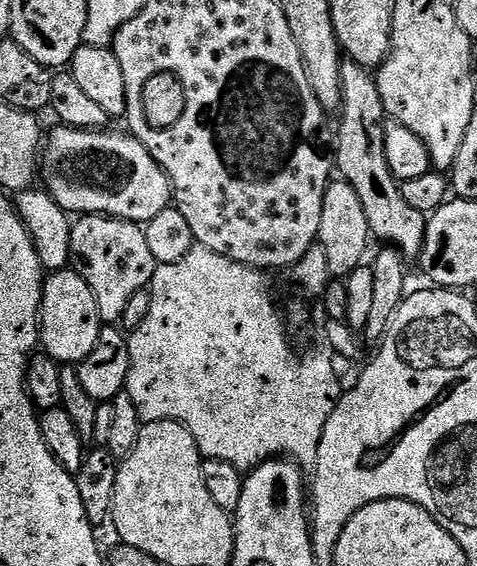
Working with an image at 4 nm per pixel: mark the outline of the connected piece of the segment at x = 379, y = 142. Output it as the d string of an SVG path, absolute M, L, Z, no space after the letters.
M342 61L341 93L343 109L339 114L341 127L337 130L336 169L339 174L341 170L340 177L355 188L355 196L359 196L359 204L363 204L363 212L367 215L370 235L376 241L378 238L381 244L401 251L406 259L416 259L423 248L427 218L403 200L397 178L387 166L387 151L383 144L387 115L376 77L364 66Z

